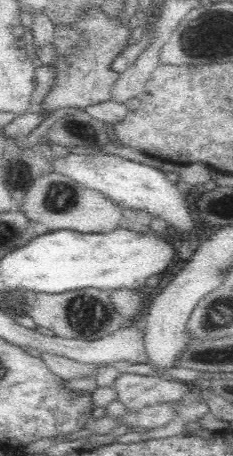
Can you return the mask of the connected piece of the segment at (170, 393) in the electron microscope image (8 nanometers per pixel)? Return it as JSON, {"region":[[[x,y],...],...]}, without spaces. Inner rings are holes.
{"region":[[[122,369],[112,387],[117,392],[116,400],[124,404],[125,410],[141,410],[162,402],[180,402],[189,392],[183,381],[126,373]]]}

